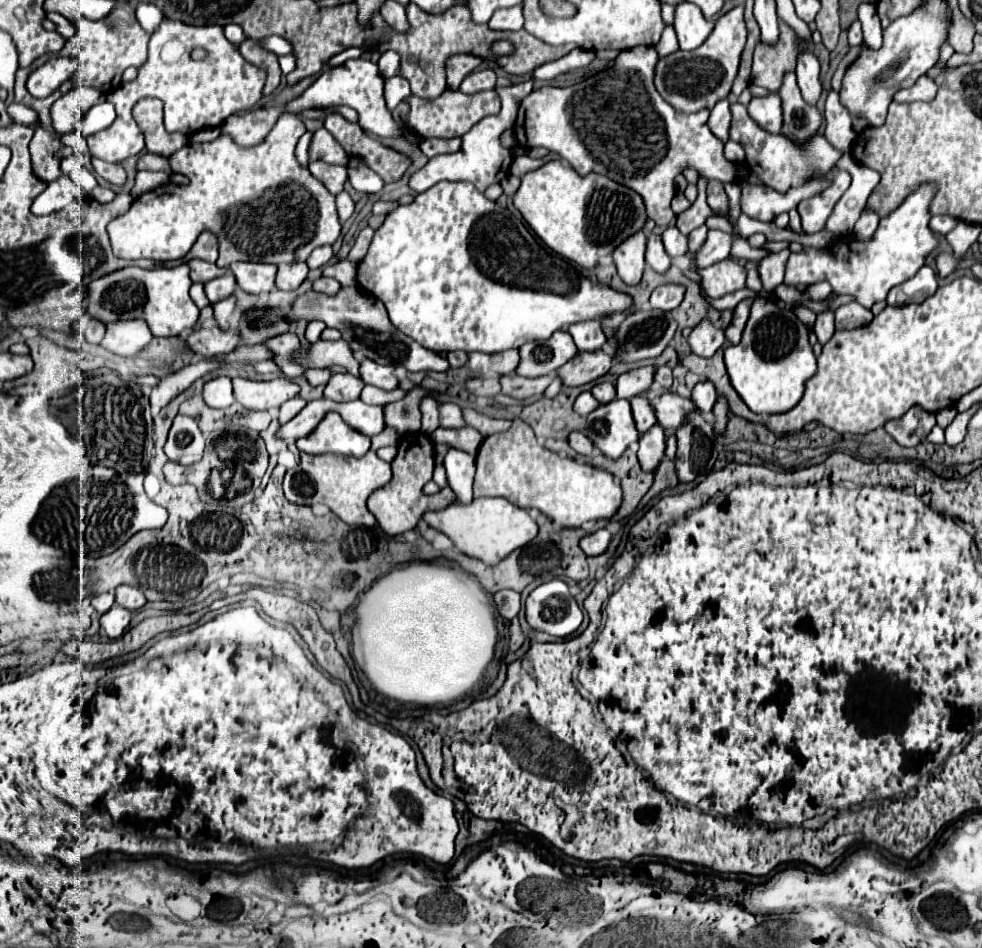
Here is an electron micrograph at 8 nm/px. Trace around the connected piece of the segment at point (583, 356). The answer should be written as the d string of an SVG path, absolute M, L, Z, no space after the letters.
M603 350L579 352L573 360L569 360L565 366L557 370L557 376L563 380L565 386L583 386L607 374L611 366L613 366L613 356Z

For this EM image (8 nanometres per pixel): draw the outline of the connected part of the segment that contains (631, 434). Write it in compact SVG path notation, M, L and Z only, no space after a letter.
M629 400L601 404L587 416L585 436L607 456L617 460L631 442L637 440Z

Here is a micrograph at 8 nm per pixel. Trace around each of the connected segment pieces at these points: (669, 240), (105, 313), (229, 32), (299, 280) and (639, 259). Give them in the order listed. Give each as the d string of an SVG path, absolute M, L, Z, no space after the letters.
M669 226L665 232L663 232L663 244L665 244L665 250L671 258L677 258L677 256L685 256L689 252L689 238L685 234L679 232L677 226Z
M181 264L175 268L121 268L111 274L105 274L93 280L87 288L87 308L85 314L103 324L111 324L117 320L145 320L151 326L153 336L179 336L183 330L191 330L199 320L199 308L189 296L191 288L189 266Z
M227 24L225 26L225 36L227 36L227 40L231 44L241 44L245 40L245 34L243 34L243 30L241 30L239 24Z
M293 262L291 266L277 266L277 288L279 290L297 290L309 274L305 262Z
M643 232L635 234L635 238L629 238L615 250L613 258L619 270L619 276L627 284L639 284L643 278L643 270L647 266L645 262L645 246L647 246L647 236Z

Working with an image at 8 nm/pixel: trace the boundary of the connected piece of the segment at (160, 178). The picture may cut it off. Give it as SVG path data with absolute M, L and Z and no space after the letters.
M141 170L141 172L137 172L137 178L135 178L135 186L131 190L131 196L137 198L137 196L141 196L145 192L155 190L161 184L167 184L167 182L169 182L169 174L163 172L163 170L159 170L159 172Z

